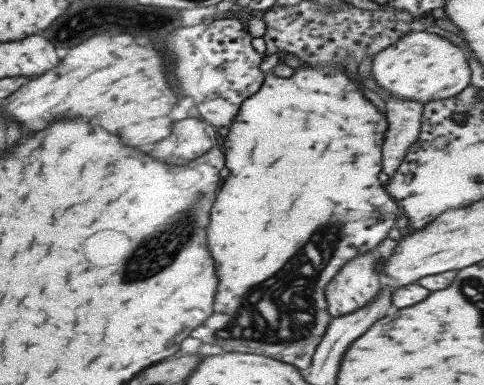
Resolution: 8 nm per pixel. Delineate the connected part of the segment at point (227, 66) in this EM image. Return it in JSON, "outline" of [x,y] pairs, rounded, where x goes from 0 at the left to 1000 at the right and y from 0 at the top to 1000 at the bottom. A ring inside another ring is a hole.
{"outline":[[[432,49],[395,70],[366,70],[337,106],[357,153],[349,184],[370,247],[378,242],[378,257],[395,252],[407,294],[440,330],[473,330],[498,268],[531,242],[548,210],[548,190],[535,179],[543,143],[519,122],[519,101],[494,49]]]}

